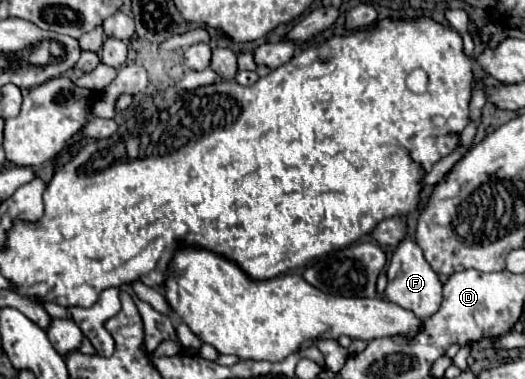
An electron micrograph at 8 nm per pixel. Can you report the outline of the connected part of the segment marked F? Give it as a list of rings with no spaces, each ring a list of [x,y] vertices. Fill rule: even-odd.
[[[405,237],[397,251],[393,253],[389,265],[387,265],[387,289],[383,293],[385,301],[391,301],[403,309],[409,309],[415,313],[415,317],[419,319],[427,319],[431,317],[439,305],[441,305],[441,281],[437,277],[437,273],[429,267],[429,263],[423,257],[423,251],[419,249],[419,245],[415,241],[411,241],[409,237]]]

